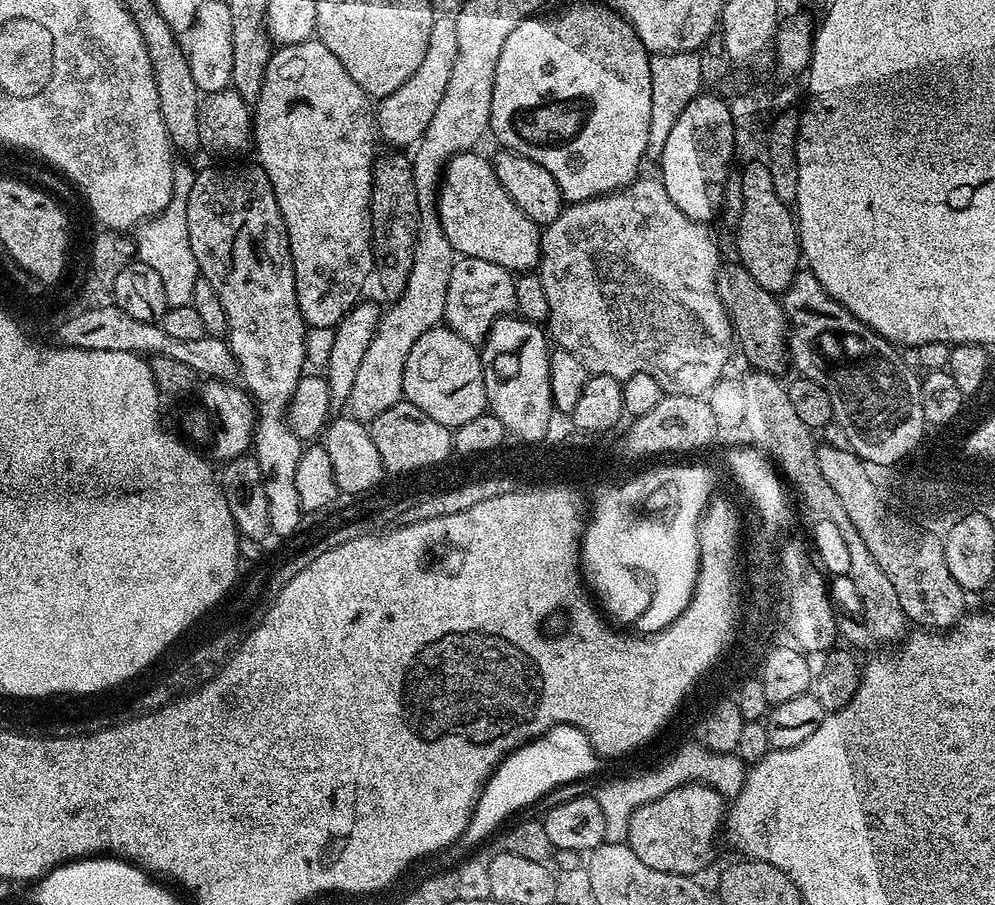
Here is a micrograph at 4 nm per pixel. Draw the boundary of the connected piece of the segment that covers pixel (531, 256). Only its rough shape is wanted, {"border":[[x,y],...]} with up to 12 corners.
{"border":[[479,151],[444,165],[436,212],[461,257],[513,274],[541,229]]}

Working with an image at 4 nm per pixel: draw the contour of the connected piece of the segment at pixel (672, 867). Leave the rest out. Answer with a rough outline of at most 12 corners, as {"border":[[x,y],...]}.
{"border":[[695,782],[634,810],[626,843],[653,870],[712,860],[725,797]]}

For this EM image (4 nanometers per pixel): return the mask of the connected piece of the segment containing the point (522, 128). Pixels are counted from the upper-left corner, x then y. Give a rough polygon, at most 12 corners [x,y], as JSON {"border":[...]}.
{"border":[[572,4],[502,42],[497,145],[577,204],[637,179],[650,53]]}

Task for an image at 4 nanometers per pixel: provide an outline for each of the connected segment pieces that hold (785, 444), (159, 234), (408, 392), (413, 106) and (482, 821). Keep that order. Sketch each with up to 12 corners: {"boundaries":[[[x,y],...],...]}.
{"boundaries":[[[755,370],[740,388],[747,439],[808,507],[848,515],[818,470],[813,429],[787,387]],[[177,163],[167,208],[134,234],[169,308],[191,304],[200,278],[186,203],[194,168]],[[447,326],[406,358],[404,399],[453,430],[485,415],[477,345]],[[437,15],[418,70],[376,106],[396,148],[419,143],[457,60],[456,19]],[[555,724],[509,753],[460,839],[506,816],[602,763],[588,735]]]}

